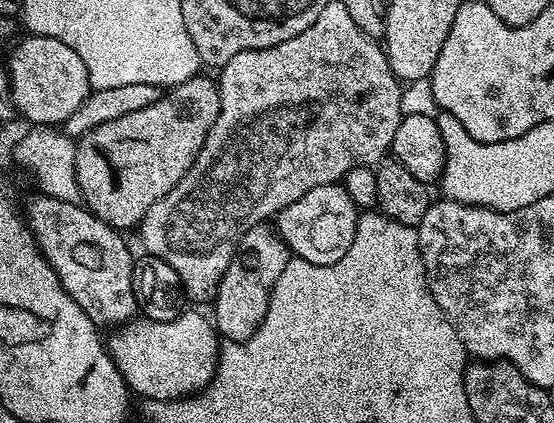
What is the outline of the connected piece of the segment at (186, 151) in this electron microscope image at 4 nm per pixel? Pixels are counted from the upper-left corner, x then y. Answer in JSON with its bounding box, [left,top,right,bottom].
[76,73,220,229]

